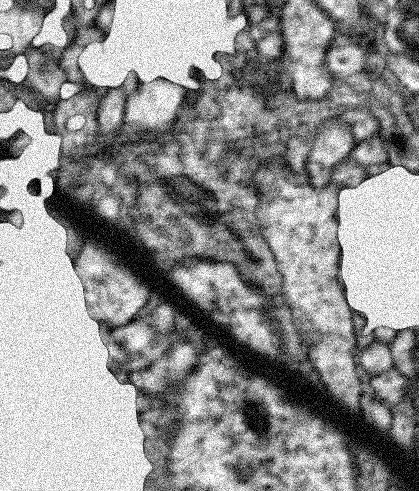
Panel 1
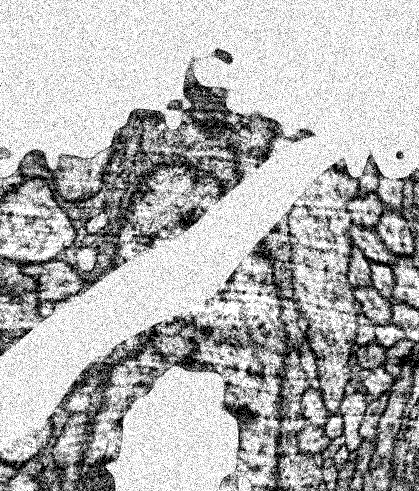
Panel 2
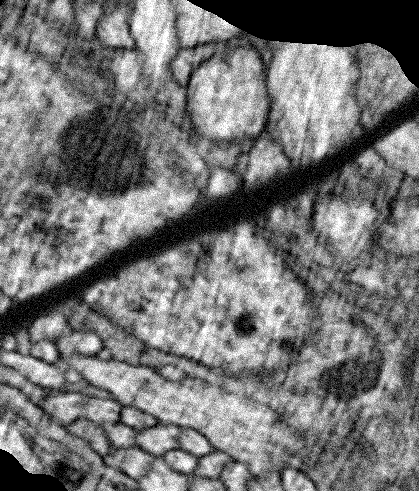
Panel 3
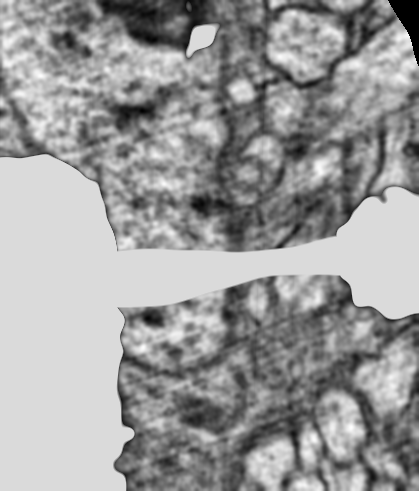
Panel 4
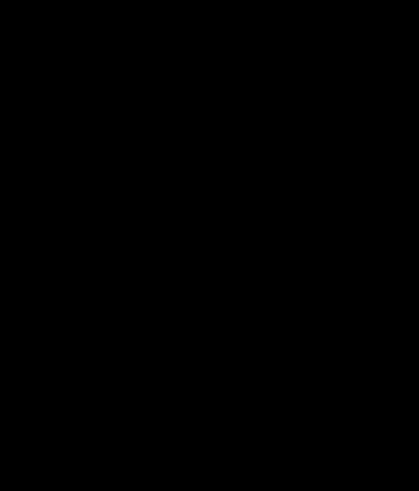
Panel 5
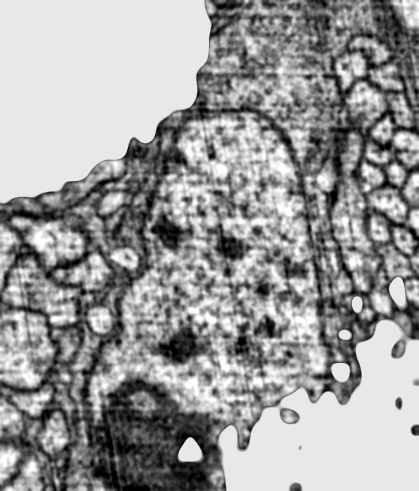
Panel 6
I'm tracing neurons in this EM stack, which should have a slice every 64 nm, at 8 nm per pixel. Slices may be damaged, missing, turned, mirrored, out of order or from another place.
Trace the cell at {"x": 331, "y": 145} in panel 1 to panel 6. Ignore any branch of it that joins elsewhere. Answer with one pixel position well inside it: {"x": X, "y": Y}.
{"x": 348, "y": 68}

